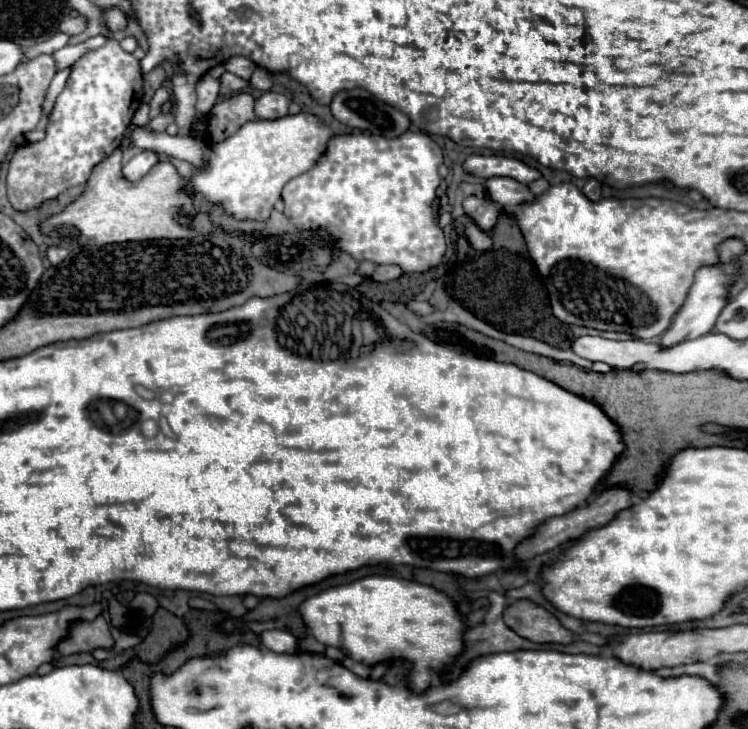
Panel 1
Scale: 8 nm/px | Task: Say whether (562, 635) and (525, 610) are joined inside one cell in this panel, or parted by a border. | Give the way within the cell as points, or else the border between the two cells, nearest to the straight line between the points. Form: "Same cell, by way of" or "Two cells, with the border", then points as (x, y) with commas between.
Same cell, by way of (545, 616)

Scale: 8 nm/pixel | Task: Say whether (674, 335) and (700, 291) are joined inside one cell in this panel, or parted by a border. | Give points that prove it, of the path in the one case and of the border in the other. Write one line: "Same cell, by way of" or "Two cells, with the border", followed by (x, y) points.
Same cell, by way of (687, 314)

